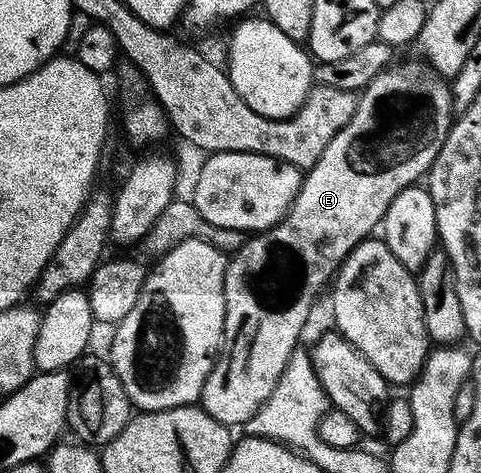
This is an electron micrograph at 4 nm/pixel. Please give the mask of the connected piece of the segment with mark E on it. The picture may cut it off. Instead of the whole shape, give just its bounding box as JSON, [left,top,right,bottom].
[201,61,453,428]

